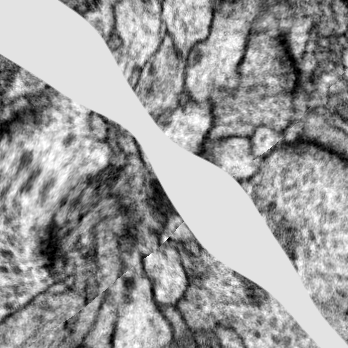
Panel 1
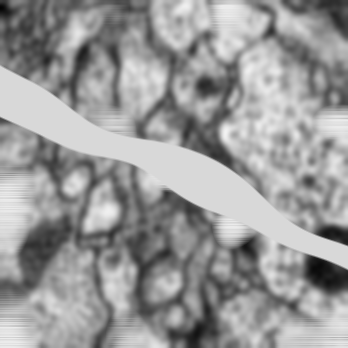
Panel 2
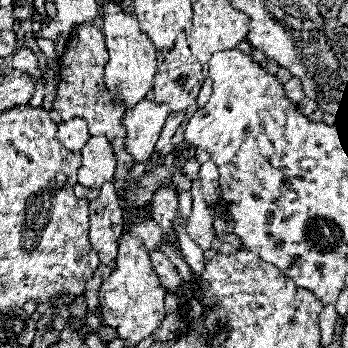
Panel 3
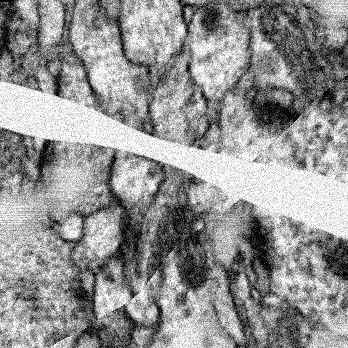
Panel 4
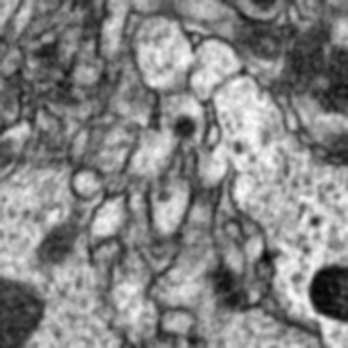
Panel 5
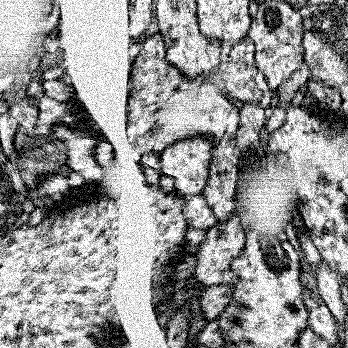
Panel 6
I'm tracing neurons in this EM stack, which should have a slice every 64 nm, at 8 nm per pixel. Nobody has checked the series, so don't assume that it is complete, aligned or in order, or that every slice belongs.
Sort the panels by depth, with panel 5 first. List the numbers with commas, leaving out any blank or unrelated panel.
5, 2, 3, 1, 4, 6

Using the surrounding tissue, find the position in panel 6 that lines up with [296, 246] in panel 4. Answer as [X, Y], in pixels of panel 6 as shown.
[333, 218]

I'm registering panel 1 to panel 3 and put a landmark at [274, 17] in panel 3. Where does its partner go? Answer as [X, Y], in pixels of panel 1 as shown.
[92, 2]

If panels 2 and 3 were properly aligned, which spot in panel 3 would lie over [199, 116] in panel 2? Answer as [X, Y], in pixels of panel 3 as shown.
[174, 114]

